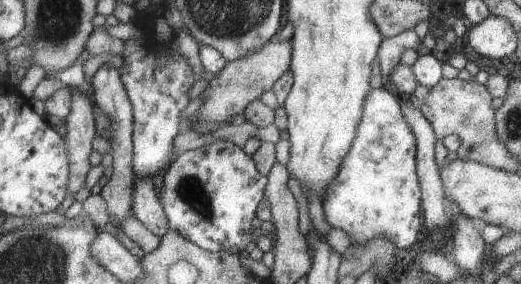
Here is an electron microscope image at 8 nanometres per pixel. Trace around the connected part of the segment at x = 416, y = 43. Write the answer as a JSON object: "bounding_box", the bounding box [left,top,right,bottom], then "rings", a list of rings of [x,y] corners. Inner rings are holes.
{"bounding_box":[378,29,423,76],"rings":[[[414,29],[402,32],[394,37],[384,38],[378,59],[384,76],[392,73],[401,64],[401,54],[409,48],[413,48],[419,53],[423,51],[421,38]]]}

